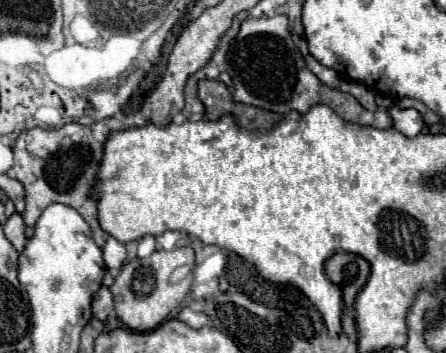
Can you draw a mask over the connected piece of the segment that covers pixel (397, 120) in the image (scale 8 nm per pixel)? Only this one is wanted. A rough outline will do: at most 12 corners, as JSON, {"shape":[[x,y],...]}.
{"shape":[[391,105],[393,129],[415,137],[425,127],[415,109]]}

